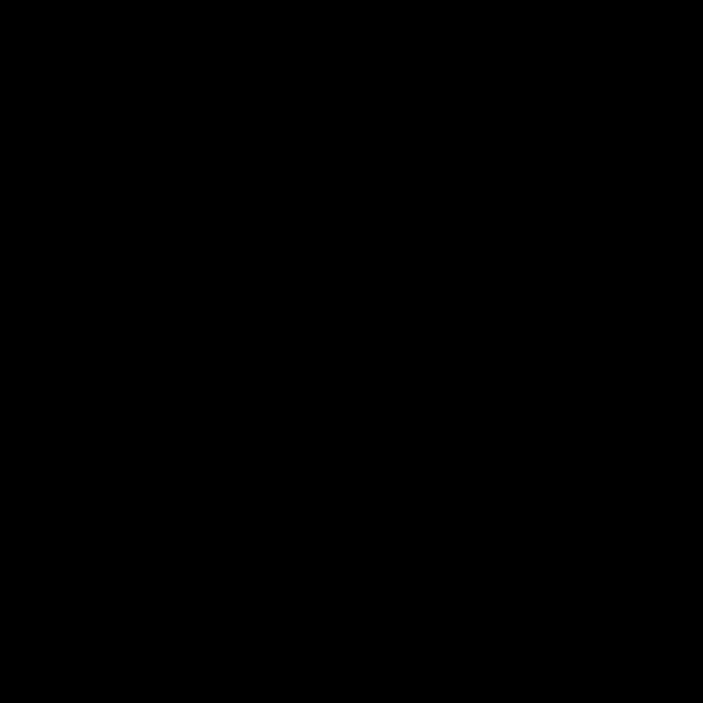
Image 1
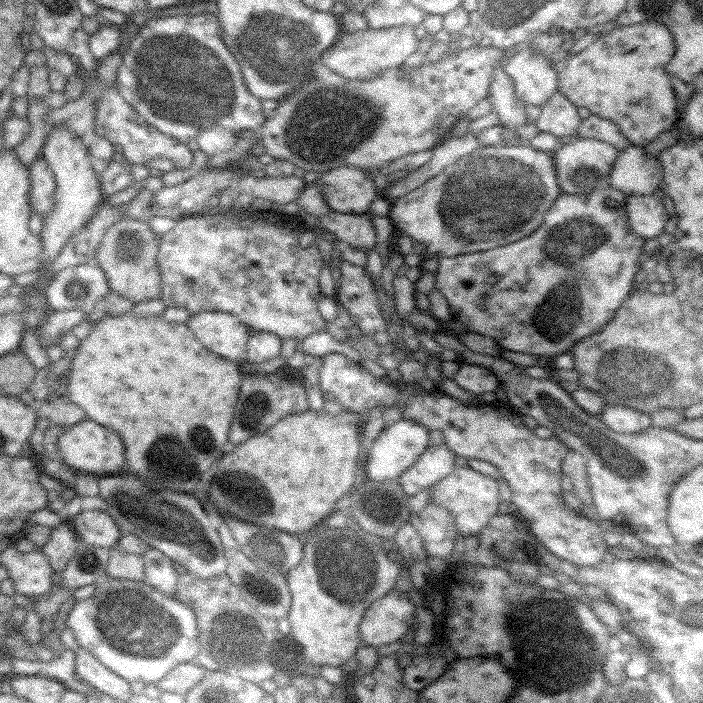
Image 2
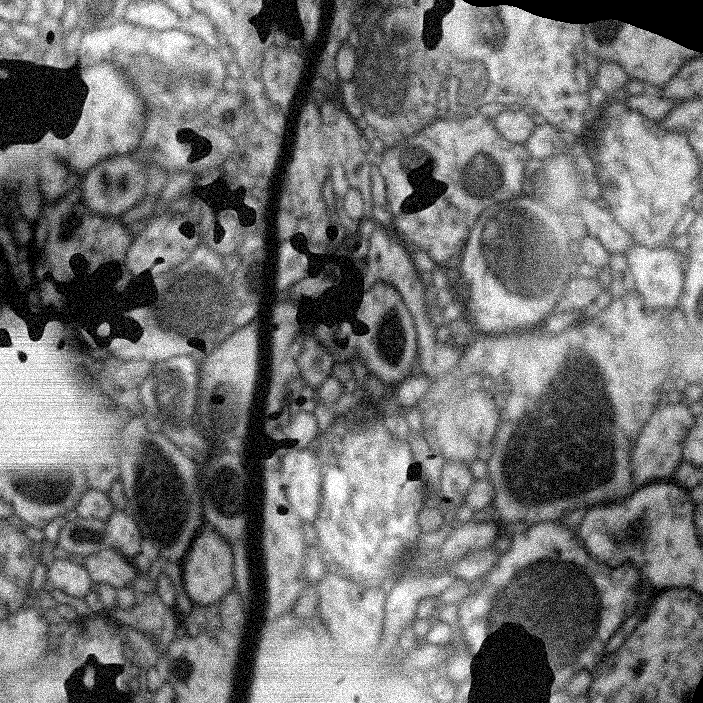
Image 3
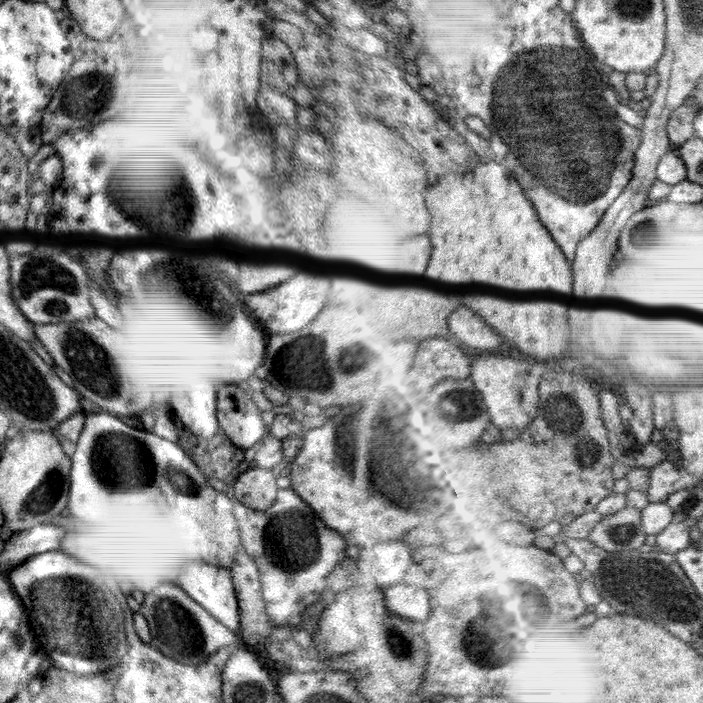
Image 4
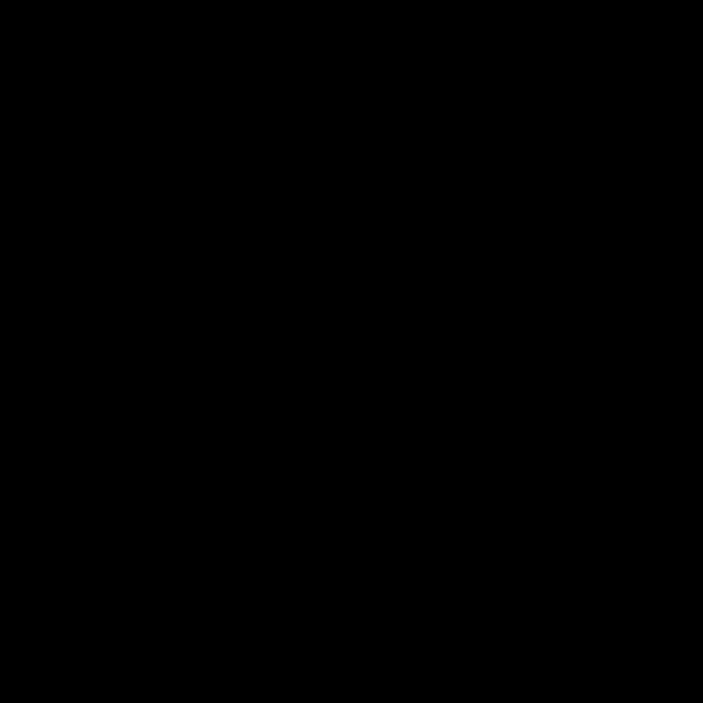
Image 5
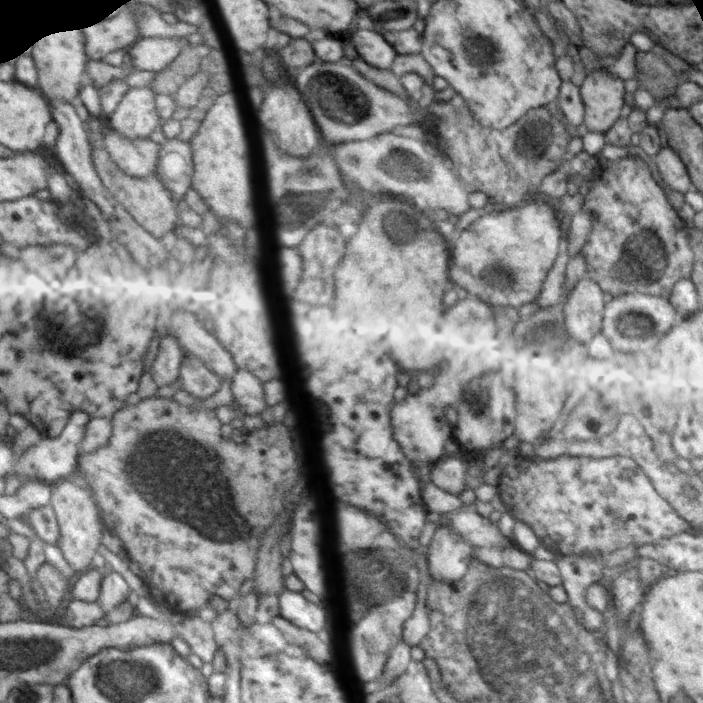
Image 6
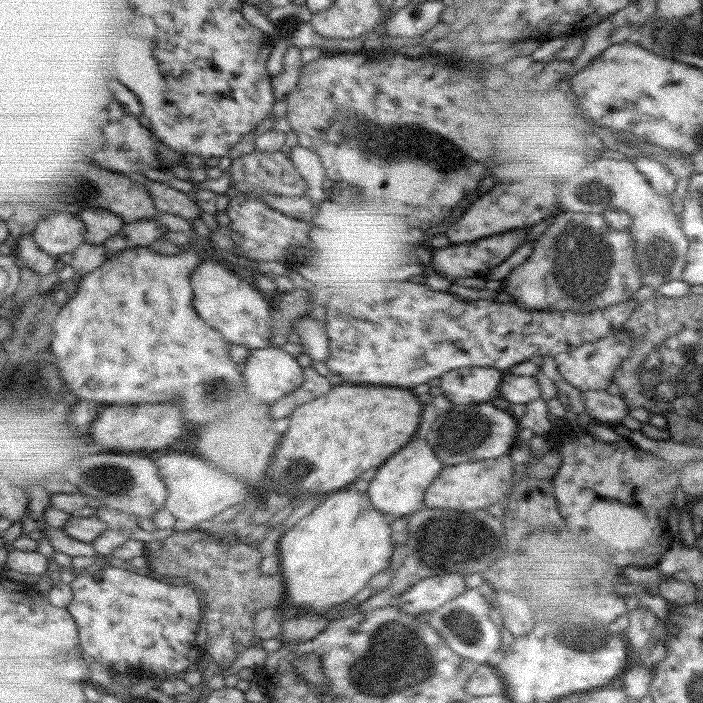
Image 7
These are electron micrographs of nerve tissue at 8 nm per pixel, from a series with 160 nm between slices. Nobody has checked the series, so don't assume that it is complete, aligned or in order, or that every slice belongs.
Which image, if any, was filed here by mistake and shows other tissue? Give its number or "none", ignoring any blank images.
4

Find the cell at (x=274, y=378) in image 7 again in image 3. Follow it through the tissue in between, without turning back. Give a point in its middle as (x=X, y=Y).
(x=301, y=427)

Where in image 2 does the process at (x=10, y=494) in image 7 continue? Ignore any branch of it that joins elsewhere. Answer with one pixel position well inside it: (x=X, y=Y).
(x=60, y=548)

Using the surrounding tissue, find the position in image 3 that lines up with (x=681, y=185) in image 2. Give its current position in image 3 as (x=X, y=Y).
(x=541, y=107)

